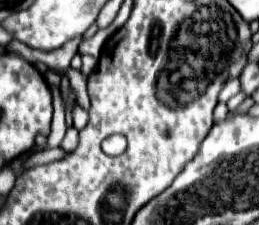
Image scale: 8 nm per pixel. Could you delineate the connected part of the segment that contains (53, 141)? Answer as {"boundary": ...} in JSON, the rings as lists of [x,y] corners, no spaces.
{"boundary":[[[51,87],[52,99],[53,99],[53,118],[51,123],[51,132],[48,135],[48,148],[57,148],[60,145],[60,141],[64,139],[67,125],[65,121],[65,110],[63,107],[63,101],[61,98],[61,91],[59,87]]]}

